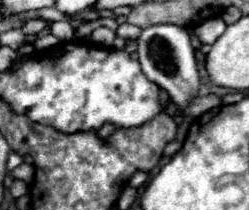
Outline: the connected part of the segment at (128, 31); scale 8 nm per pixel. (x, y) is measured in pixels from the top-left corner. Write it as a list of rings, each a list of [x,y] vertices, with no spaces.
[[[123,22],[123,24],[119,24],[119,28],[117,28],[117,36],[121,36],[121,38],[125,38],[125,40],[135,40],[135,38],[139,38],[139,28],[135,28],[133,24],[127,24],[127,22]]]

